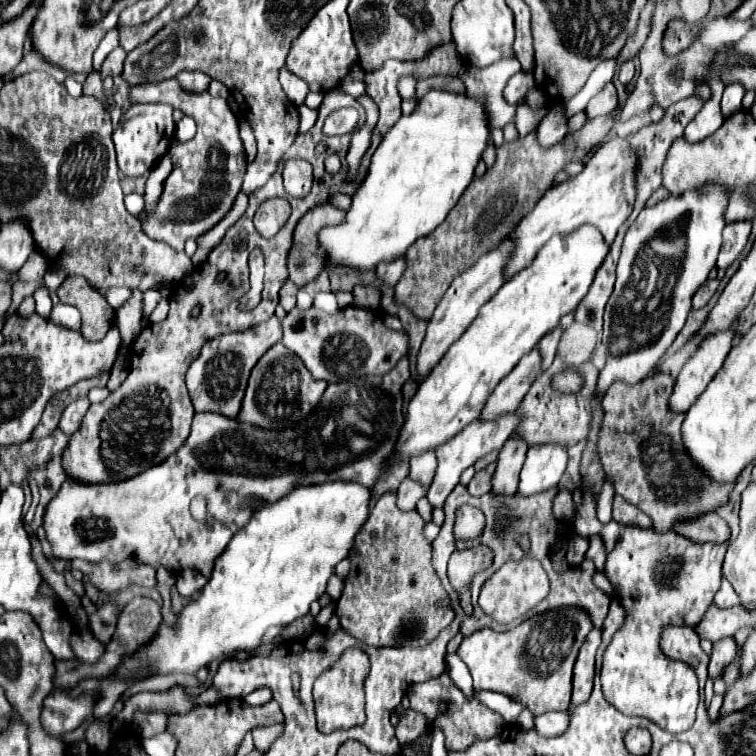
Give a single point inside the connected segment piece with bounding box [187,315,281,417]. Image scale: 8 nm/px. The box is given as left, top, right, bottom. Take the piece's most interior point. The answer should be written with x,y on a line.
216,380

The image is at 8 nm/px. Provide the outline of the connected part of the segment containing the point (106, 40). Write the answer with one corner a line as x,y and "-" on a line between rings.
112,29
103,37
93,54
93,69
99,71
101,64
107,55
118,46
119,34
116,29

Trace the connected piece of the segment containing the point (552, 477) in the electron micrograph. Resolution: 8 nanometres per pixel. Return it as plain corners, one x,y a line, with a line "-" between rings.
543,443
533,445
527,453
521,481
519,481
519,493
521,495
535,495
543,493
551,487
557,487
561,475
567,469
567,447
559,443

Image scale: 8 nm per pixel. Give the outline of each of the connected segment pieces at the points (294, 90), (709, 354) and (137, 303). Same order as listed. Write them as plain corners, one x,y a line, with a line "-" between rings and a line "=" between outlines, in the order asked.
285,67
279,71
279,81
290,101
293,101
295,105
303,105
305,103
305,97
309,93
309,87
307,87
305,81
295,77
293,73
287,73
=
733,329
717,331
703,339
697,355
689,363
685,363
685,367
677,375
673,395
669,397
669,407
673,411
685,413
695,403
695,399
707,389
711,379
721,369
725,357
729,355
733,339
735,339
=
133,291
131,297
115,311
115,321
121,331
125,347
129,347
141,333
141,317
143,317
143,293

